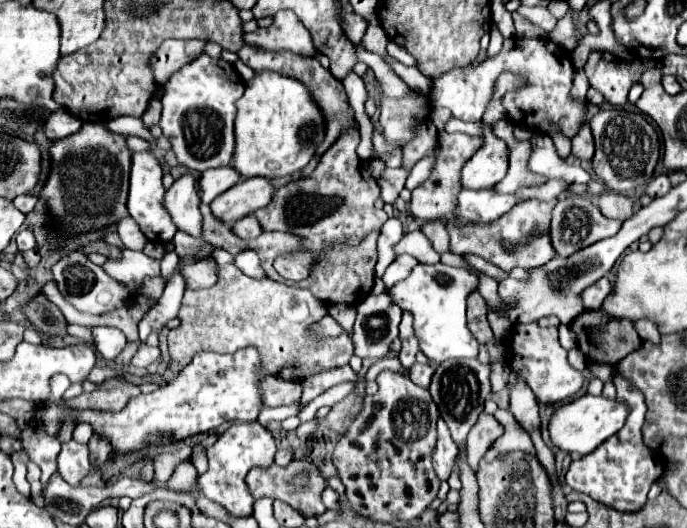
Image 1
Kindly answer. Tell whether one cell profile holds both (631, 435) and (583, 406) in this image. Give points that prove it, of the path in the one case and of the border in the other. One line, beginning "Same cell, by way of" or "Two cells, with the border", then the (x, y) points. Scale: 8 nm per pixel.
Two cells, with the border (599, 448), (604, 441), (607, 441), (614, 433), (617, 433), (624, 427), (631, 411), (628, 404), (620, 401), (616, 396)

